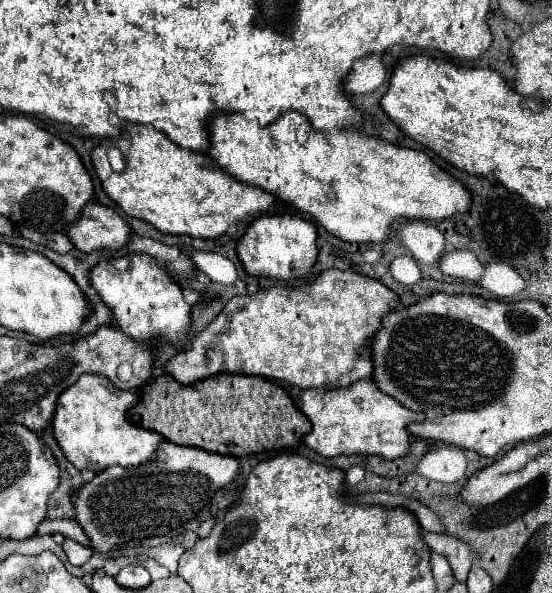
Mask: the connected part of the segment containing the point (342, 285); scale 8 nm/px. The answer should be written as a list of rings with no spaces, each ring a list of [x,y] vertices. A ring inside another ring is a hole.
[[[325,270],[315,278],[315,282],[307,286],[273,286],[259,292],[257,296],[235,296],[225,304],[221,314],[195,336],[191,350],[175,354],[163,366],[163,374],[169,374],[183,386],[191,386],[199,380],[217,376],[219,372],[227,372],[277,378],[301,388],[345,388],[357,380],[371,378],[371,342],[375,330],[383,326],[383,318],[397,308],[395,304],[399,304],[399,296],[379,280],[341,270]]]

